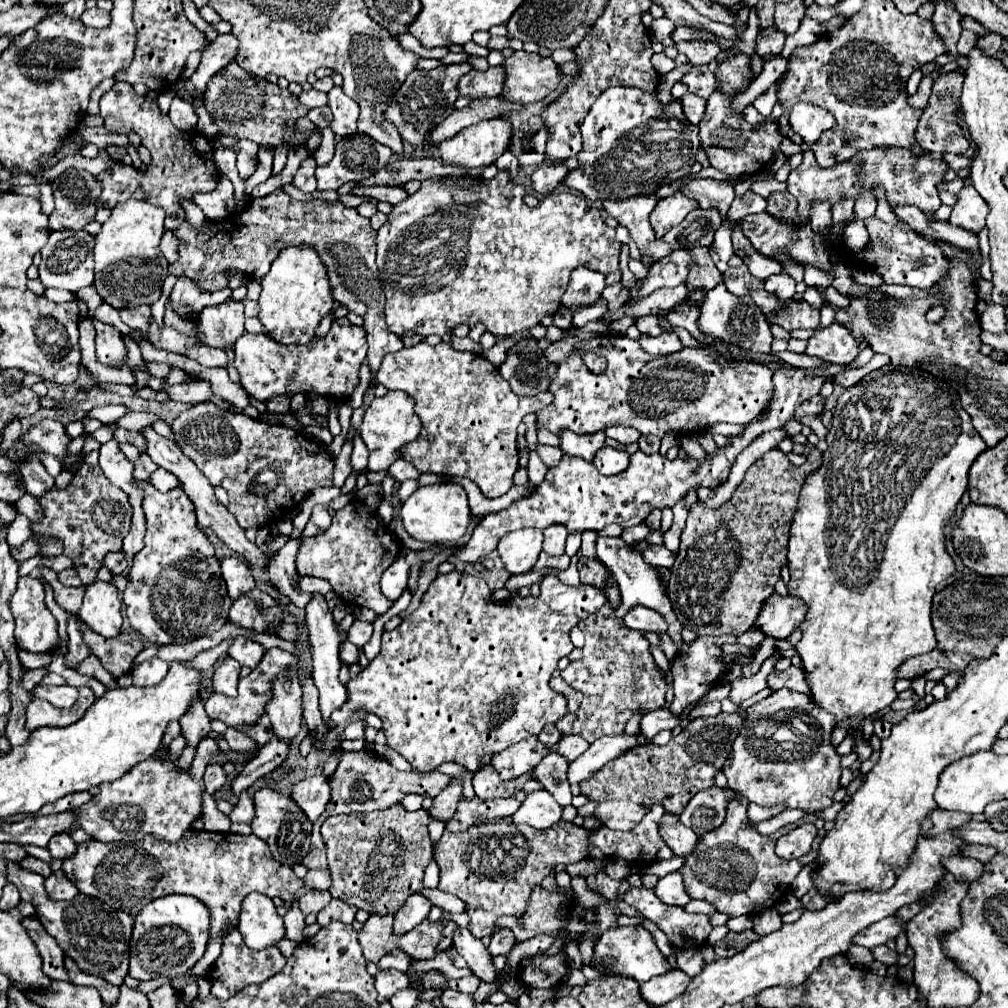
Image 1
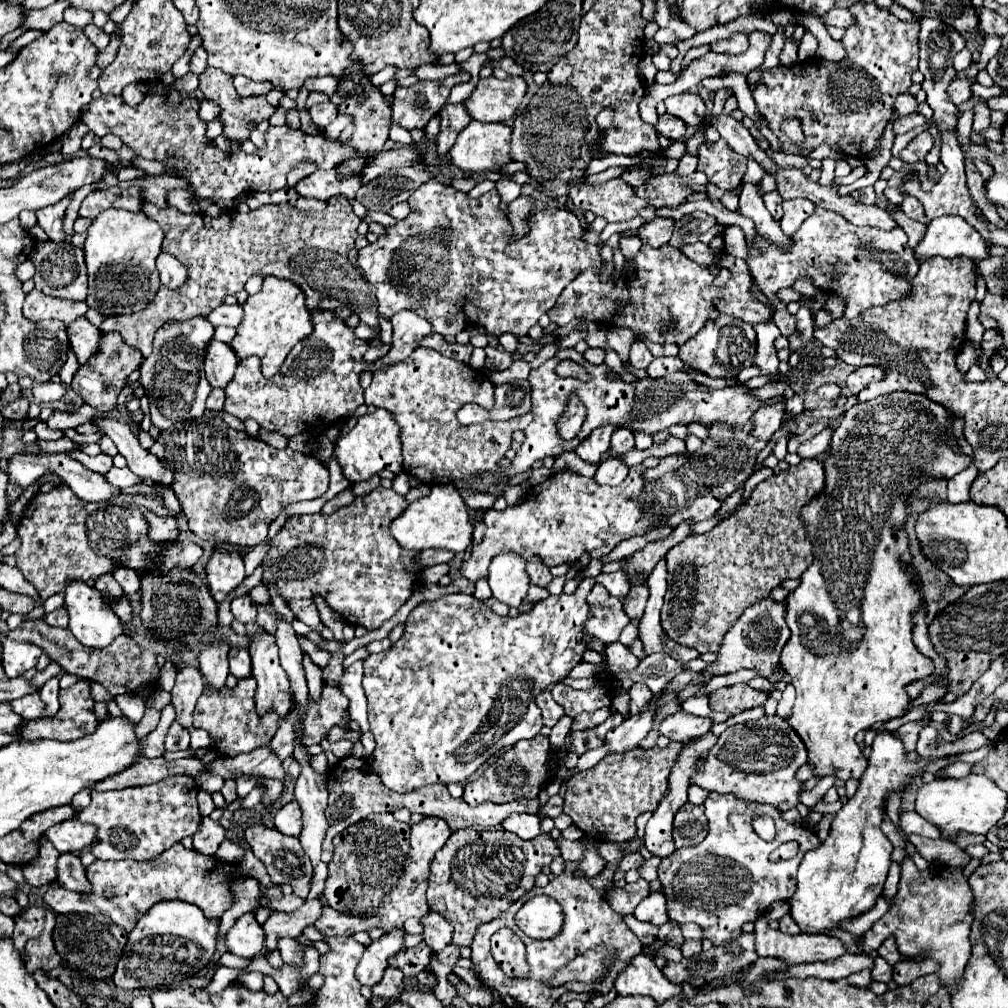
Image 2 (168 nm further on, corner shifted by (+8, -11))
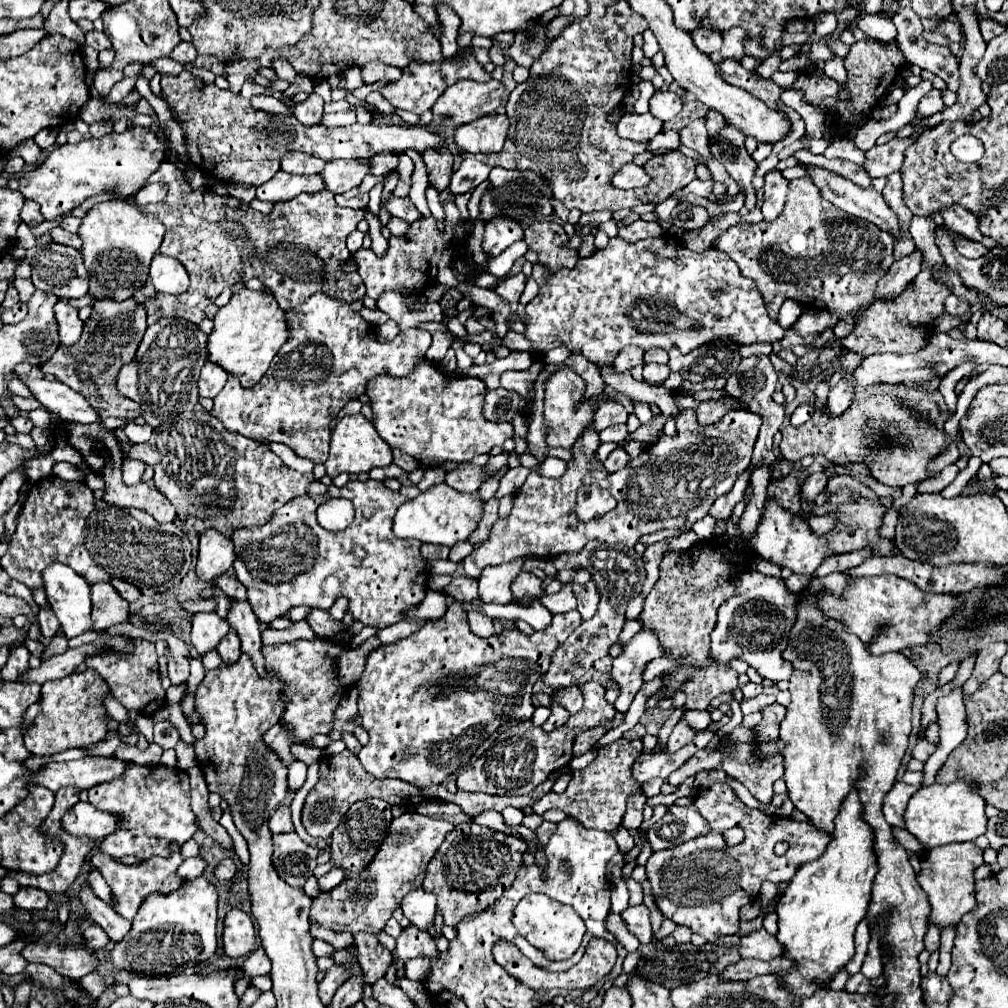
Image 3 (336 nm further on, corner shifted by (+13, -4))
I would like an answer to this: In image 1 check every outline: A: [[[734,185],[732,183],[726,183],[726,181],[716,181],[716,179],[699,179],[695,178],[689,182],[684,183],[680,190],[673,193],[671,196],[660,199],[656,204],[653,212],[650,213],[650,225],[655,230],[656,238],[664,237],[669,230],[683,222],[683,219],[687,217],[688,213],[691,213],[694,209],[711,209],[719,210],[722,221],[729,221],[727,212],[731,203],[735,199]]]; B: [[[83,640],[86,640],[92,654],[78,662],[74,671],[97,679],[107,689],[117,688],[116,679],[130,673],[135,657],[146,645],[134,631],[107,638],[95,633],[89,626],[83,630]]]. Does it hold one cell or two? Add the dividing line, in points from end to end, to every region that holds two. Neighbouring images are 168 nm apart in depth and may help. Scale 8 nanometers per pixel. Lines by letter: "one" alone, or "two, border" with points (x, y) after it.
A: two, border (680, 189), (684, 194), (693, 198), (699, 207)
B: two, border (92, 654), (98, 658), (101, 665), (115, 679)

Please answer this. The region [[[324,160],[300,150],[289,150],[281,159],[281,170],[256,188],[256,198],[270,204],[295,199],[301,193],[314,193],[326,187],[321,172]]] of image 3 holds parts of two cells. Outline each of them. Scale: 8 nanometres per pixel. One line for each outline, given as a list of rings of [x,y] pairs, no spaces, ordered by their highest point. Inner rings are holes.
[[[289,150],[281,159],[281,170],[291,174],[312,175],[321,173],[325,165],[324,160],[300,150]]]
[[[279,170],[272,179],[256,188],[256,198],[270,204],[295,199],[301,193],[314,193],[326,187],[321,173],[299,175]]]

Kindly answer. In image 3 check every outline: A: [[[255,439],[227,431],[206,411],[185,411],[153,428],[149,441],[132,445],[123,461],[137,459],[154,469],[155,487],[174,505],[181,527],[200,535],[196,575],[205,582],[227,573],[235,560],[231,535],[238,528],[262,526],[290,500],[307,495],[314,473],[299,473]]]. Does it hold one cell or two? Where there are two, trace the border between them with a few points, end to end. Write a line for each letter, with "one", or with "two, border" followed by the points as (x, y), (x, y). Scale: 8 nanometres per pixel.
A: two, border (200, 535), (203, 531), (213, 529), (220, 531), (230, 538)

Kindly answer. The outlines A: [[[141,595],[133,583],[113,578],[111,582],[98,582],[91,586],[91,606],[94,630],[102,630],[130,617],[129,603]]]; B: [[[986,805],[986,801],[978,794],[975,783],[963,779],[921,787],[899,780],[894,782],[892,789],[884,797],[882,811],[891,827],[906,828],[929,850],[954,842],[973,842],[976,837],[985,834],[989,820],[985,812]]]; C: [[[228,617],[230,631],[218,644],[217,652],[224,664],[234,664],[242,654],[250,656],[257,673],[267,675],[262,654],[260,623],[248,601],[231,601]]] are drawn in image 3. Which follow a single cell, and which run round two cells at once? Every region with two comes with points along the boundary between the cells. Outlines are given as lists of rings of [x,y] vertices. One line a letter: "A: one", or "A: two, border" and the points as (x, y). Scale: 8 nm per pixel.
A: two, border (111, 582), (114, 589), (129, 602)
B: two, border (918, 787), (911, 795), (905, 808), (903, 820), (905, 827)
C: two, border (230, 628), (236, 633), (240, 642), (240, 649), (243, 653)

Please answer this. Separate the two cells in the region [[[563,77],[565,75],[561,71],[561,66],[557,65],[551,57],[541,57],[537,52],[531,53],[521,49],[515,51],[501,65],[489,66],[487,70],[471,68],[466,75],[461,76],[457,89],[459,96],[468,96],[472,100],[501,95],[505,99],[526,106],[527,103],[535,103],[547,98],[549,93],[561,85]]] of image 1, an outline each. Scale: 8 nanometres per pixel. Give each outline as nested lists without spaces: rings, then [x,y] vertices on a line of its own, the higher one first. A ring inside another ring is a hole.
[[[523,49],[505,59],[503,68],[506,80],[501,96],[524,106],[547,98],[565,77],[554,59]]]
[[[503,64],[489,66],[487,70],[471,68],[466,75],[462,75],[457,89],[459,96],[468,96],[472,100],[478,98],[499,96],[503,92],[506,71]]]

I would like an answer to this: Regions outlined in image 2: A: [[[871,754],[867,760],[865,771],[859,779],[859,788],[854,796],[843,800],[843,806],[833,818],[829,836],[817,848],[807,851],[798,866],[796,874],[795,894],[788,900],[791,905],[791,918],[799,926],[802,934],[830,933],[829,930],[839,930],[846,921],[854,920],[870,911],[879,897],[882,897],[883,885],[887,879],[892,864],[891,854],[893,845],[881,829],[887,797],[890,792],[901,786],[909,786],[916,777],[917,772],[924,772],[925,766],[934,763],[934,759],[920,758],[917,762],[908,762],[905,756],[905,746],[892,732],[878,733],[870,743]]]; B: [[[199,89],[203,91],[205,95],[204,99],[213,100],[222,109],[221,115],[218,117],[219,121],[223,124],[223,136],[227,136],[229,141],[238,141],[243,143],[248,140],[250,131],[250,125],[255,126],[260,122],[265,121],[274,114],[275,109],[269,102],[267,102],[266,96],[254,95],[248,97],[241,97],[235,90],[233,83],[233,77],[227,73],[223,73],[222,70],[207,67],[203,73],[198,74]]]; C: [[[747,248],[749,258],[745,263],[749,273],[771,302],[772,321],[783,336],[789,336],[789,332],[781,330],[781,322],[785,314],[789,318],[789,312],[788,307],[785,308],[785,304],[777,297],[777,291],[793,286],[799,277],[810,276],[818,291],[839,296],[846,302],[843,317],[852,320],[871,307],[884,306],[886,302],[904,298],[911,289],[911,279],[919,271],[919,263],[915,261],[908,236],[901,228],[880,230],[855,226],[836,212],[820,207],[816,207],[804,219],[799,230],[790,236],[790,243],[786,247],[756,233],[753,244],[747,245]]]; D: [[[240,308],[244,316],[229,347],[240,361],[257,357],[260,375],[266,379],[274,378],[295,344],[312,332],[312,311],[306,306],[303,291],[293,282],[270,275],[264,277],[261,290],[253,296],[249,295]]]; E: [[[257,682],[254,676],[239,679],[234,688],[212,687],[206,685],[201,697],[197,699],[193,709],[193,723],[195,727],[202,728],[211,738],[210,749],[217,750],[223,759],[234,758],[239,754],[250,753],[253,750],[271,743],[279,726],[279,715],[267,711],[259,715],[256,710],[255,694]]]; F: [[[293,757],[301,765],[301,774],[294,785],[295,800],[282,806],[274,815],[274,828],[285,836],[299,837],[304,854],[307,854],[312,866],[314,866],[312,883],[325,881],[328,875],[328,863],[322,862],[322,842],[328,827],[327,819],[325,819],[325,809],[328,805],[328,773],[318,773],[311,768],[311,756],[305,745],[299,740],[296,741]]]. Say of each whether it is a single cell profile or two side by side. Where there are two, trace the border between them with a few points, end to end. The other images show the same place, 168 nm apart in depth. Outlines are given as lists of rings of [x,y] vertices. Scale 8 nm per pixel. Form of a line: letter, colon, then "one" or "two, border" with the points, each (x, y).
A: one
B: one
C: one
D: one
E: one
F: two, border (294, 801), (298, 804), (301, 812), (299, 836)

